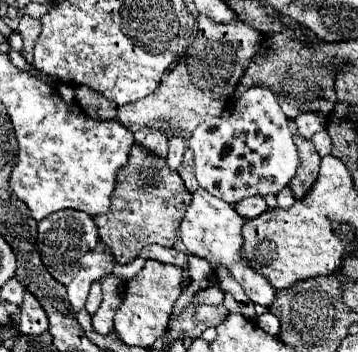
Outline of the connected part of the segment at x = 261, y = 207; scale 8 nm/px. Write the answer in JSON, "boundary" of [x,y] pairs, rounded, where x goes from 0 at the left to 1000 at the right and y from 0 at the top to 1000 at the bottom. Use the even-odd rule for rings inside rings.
{"boundary":[[[709,557],[709,563],[682,563],[676,574],[665,574],[665,585],[654,585],[654,597],[665,597],[665,608],[676,619],[715,619],[749,597],[749,580],[737,574],[732,557]]]}

